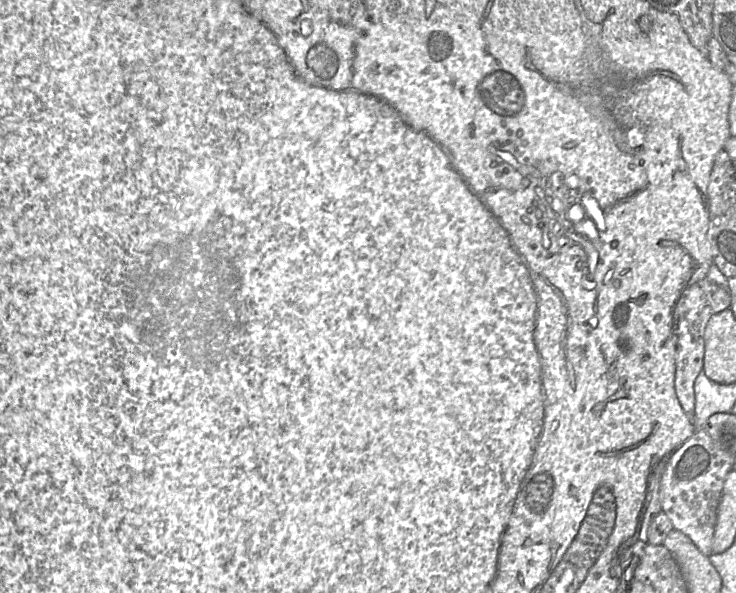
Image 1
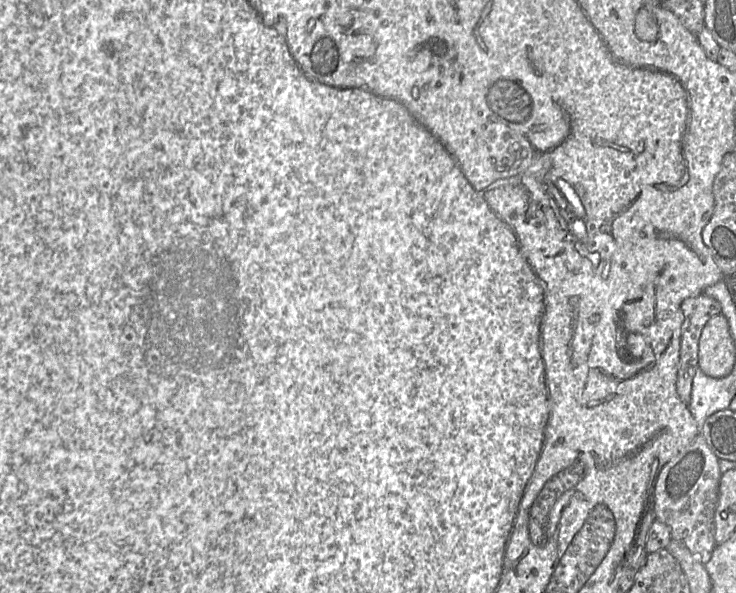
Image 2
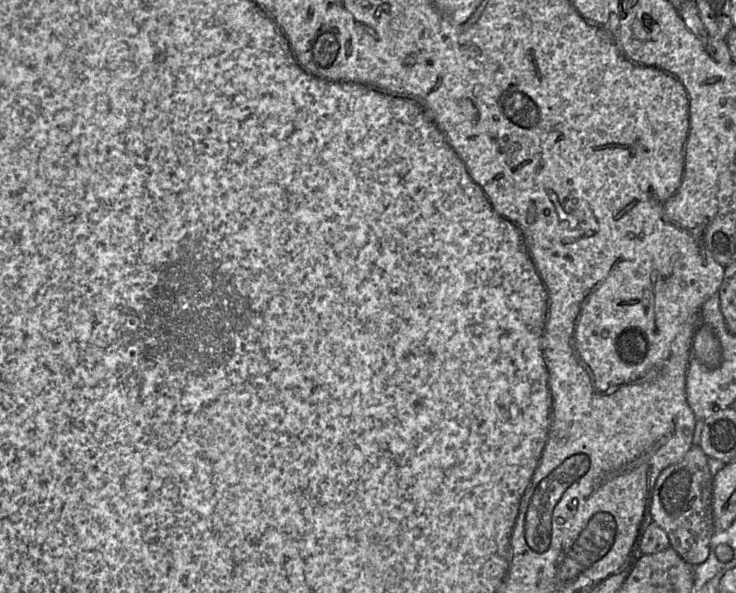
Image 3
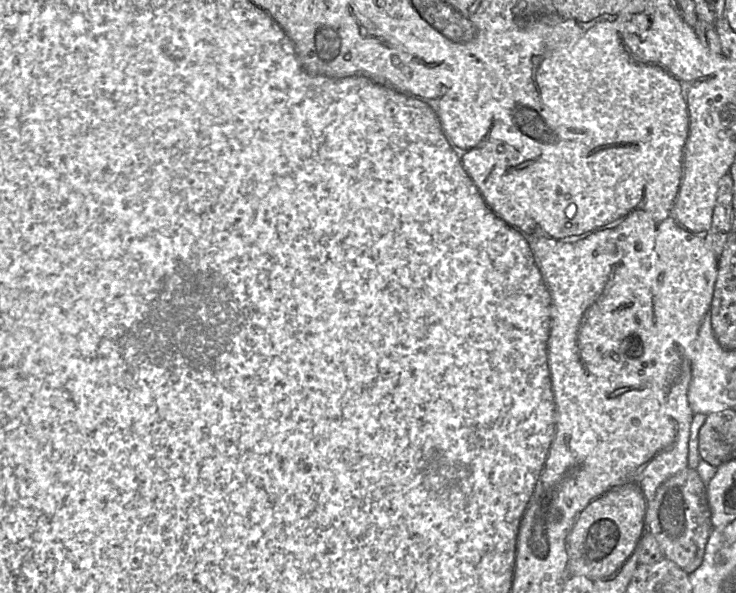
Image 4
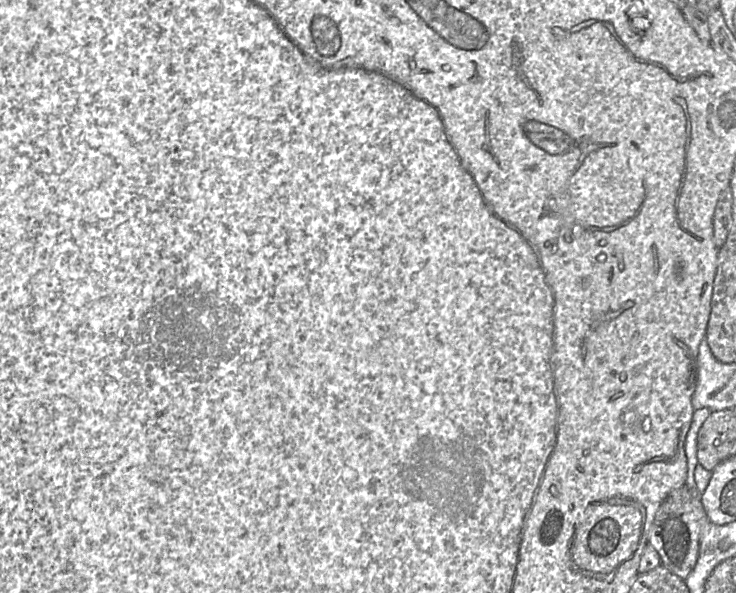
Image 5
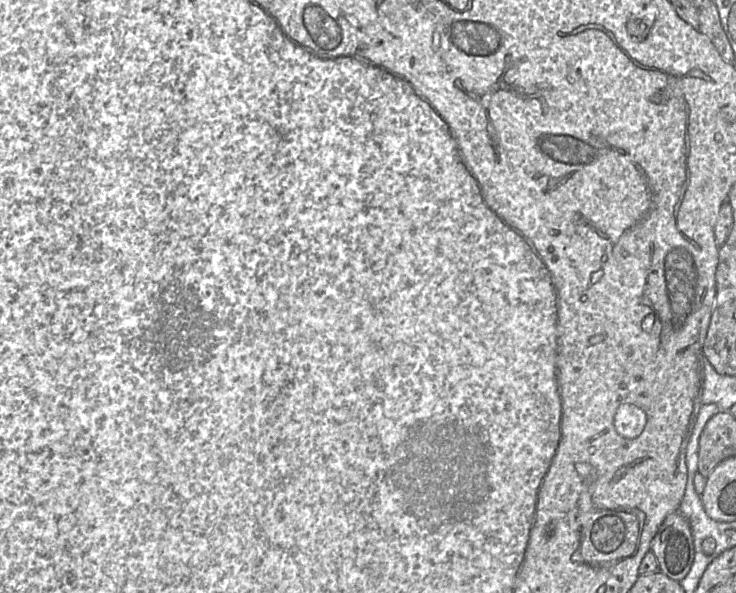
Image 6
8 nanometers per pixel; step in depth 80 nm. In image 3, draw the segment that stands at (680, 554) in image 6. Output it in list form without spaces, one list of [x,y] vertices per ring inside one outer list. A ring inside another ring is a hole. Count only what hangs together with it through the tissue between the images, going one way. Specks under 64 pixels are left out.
[[[692,445],[682,460],[659,474],[650,500],[651,520],[666,532],[669,547],[693,567],[707,560],[714,534],[713,475],[708,466],[708,458],[700,445]]]

